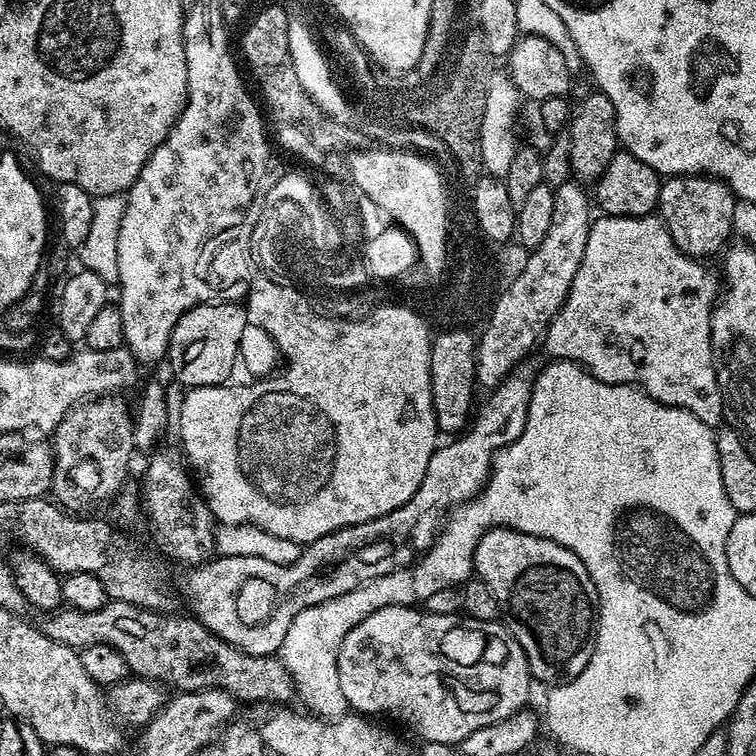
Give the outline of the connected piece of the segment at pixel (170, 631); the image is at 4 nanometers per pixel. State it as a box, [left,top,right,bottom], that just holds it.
[38,600,294,705]

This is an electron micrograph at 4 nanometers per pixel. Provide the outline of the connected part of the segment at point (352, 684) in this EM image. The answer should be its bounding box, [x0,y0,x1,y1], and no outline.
[336,604,534,746]

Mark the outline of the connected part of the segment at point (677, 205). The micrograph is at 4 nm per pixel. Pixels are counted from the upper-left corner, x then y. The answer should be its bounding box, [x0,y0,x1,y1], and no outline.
[656,174,737,258]

